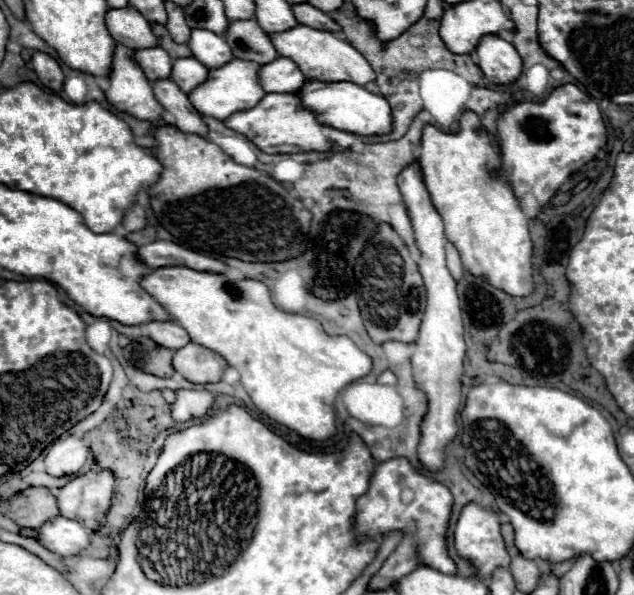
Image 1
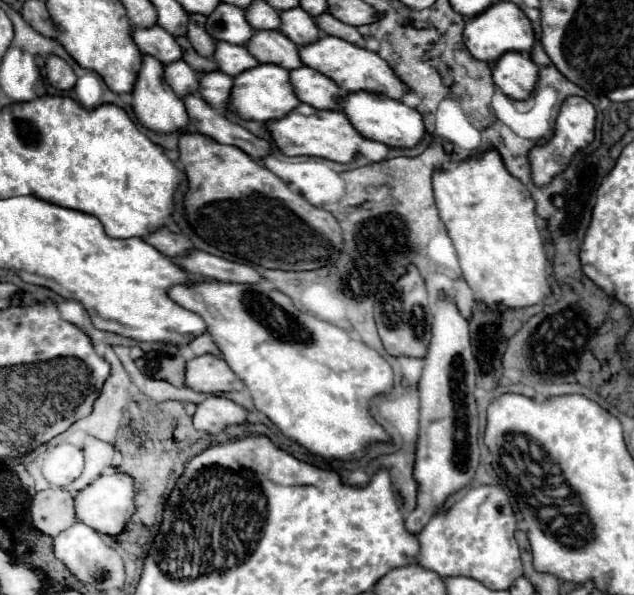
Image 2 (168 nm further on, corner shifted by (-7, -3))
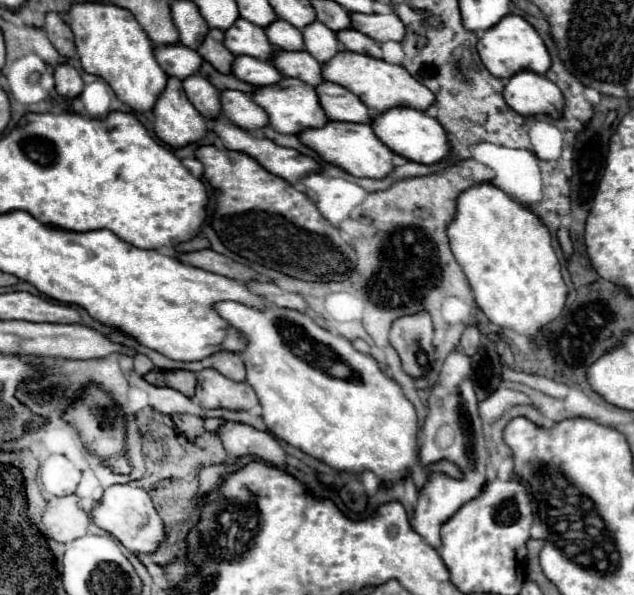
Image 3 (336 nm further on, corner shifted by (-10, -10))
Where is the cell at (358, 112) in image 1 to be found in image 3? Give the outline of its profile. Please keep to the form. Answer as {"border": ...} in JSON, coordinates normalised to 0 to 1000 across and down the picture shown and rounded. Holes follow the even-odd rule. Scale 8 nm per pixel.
{"border":[[[618,182],[618,185],[609,185],[596,195],[590,195],[587,218],[618,255],[625,255],[650,272],[662,272],[662,276],[688,276],[688,272],[700,269],[713,249],[697,208],[688,198],[681,198],[662,185],[653,185],[653,182]]]}

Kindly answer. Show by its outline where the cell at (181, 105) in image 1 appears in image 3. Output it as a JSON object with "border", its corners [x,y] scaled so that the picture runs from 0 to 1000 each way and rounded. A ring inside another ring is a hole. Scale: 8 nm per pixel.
{"border":[[[347,198],[347,202],[338,205],[338,222],[347,229],[347,235],[356,242],[356,249],[375,252],[375,255],[388,255],[388,259],[397,262],[404,272],[410,272],[420,286],[426,286],[429,292],[448,299],[448,303],[457,306],[457,309],[470,309],[483,292],[492,292],[492,289],[505,289],[505,286],[508,286],[508,279],[505,279],[495,266],[479,262],[479,259],[473,259],[473,255],[467,255],[467,252],[461,252],[461,249],[438,245],[438,242],[432,242],[429,235],[423,235],[423,232],[416,232],[416,229],[407,229],[407,225],[401,225],[401,222],[382,218],[382,215],[363,208],[363,205],[353,202],[353,198]]]}

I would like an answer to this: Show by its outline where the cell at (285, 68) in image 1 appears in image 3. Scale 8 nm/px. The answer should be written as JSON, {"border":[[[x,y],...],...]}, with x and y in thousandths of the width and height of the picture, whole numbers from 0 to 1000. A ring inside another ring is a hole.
{"border":[[[508,138],[498,148],[498,155],[521,202],[587,208],[587,198],[590,198],[587,185],[558,155],[546,151],[543,145],[533,145],[527,138]]]}

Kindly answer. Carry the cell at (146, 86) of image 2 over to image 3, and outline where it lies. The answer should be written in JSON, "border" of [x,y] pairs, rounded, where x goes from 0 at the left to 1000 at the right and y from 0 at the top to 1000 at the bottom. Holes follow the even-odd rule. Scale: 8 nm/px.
{"border":[[[265,131],[265,145],[243,178],[243,195],[246,229],[271,249],[306,242],[328,222],[325,198],[303,178],[281,131]]]}

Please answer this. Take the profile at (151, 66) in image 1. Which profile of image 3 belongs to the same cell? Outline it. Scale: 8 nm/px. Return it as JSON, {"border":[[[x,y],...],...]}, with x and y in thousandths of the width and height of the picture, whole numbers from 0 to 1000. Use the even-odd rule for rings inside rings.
{"border":[[[306,124],[293,131],[287,141],[300,171],[325,202],[344,202],[350,195],[347,155],[338,145],[331,145],[331,138],[325,138],[322,128]]]}

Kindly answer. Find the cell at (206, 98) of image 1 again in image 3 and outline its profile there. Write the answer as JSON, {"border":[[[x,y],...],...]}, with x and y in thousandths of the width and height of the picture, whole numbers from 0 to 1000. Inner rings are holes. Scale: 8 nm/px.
{"border":[[[445,131],[432,145],[407,148],[397,158],[397,165],[404,175],[410,175],[423,188],[426,212],[442,225],[473,225],[486,215],[508,215],[521,205],[521,198],[514,195],[514,188],[508,185],[505,171],[502,171],[498,148],[492,148],[489,141],[483,141],[470,131]]]}

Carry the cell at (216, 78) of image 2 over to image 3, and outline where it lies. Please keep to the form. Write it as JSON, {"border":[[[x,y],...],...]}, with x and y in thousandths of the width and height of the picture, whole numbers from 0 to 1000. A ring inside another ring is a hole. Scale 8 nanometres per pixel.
{"border":[[[353,151],[350,185],[363,205],[385,218],[410,218],[423,212],[423,192],[385,155]]]}

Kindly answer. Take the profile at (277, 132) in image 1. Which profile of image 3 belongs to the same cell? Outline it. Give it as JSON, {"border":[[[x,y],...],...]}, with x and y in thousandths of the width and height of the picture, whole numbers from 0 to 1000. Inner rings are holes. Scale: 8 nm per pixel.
{"border":[[[517,205],[511,215],[489,215],[473,225],[473,235],[498,252],[514,272],[536,279],[555,296],[606,299],[621,286],[621,255],[596,235],[584,208],[552,208],[552,205]]]}

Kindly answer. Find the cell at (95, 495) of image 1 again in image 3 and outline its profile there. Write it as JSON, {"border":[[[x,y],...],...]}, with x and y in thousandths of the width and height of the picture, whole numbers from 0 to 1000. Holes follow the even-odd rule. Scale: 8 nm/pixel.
{"border":[[[180,813],[174,817],[155,850],[145,857],[148,881],[167,894],[174,894],[180,904],[186,904],[205,928],[218,931],[240,931],[256,914],[262,914],[265,897],[259,887],[259,874],[243,854],[243,844],[237,830],[211,813]]]}

